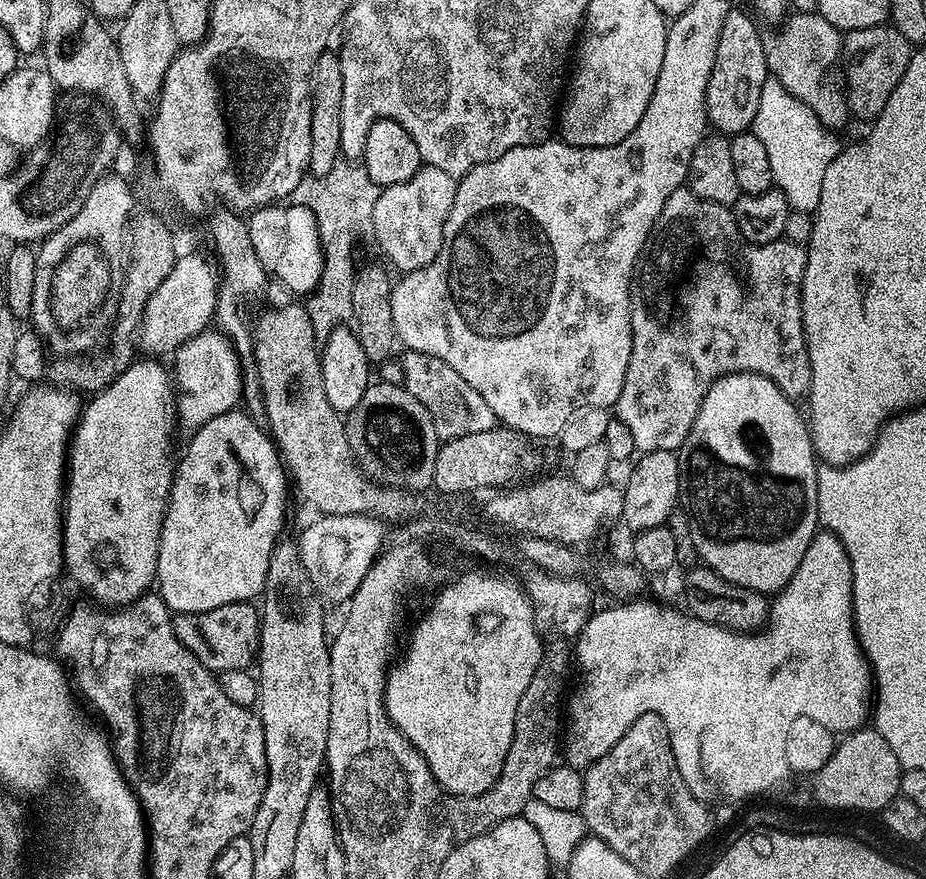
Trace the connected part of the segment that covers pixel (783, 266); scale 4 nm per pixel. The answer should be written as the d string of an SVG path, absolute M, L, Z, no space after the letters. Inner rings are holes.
M686 186L674 190L670 198L666 198L666 206L662 206L662 214L658 214L658 222L654 222L652 232L640 252L638 271L632 286L632 349L630 362L626 366L626 378L622 382L622 394L618 394L618 402L614 405L615 419L621 420L630 430L634 438L637 453L654 450L670 450L676 452L690 432L694 418L702 406L704 396L710 386L718 378L729 376L735 372L753 372L762 374L782 390L792 400L800 402L807 397L810 390L810 358L804 337L804 319L802 318L802 302L800 301L800 283L804 277L808 254L803 244L781 238L769 244L751 244L742 238L736 225L736 215L727 204L706 202L706 198L698 198Z

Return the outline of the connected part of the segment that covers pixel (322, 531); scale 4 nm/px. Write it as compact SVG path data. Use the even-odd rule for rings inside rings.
M323 514L298 536L300 545L300 561L308 572L313 585L325 601L340 600L346 602L362 586L362 578L366 578L366 570L375 562L385 547L385 521L362 514Z

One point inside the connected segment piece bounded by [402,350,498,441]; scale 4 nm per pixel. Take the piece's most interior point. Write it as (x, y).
(457, 409)

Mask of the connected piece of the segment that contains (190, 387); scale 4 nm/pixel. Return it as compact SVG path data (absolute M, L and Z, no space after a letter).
M199 332L176 349L174 359L174 387L178 393L176 414L181 429L201 428L206 422L210 422L210 418L231 412L239 405L236 403L241 403L246 383L246 377L240 373L242 357L237 354L232 341L223 332Z

